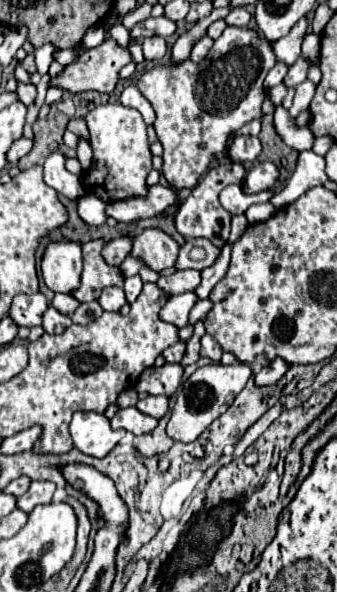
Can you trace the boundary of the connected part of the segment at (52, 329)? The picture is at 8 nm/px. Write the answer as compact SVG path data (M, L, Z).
M49 305L49 309L47 309L45 315L43 315L43 329L45 329L45 333L49 333L49 335L59 335L59 333L63 333L69 325L71 325L71 319Z

